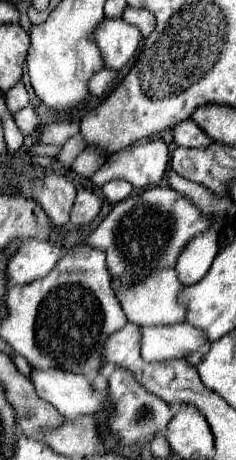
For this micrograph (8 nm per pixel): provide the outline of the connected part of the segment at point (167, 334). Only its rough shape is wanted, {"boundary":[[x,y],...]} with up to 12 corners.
{"boundary":[[187,321],[143,327],[145,361],[179,359],[209,345]]}

